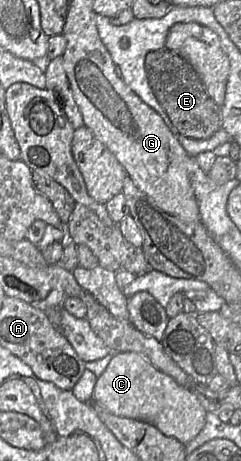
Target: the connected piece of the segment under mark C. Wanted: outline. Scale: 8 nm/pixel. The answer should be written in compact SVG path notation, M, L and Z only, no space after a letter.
M119 352L112 357L106 370L97 378L93 399L111 413L150 423L165 436L173 437L184 445L199 434L206 421L207 411L194 393L187 387L179 385L171 376L158 370L137 352Z

